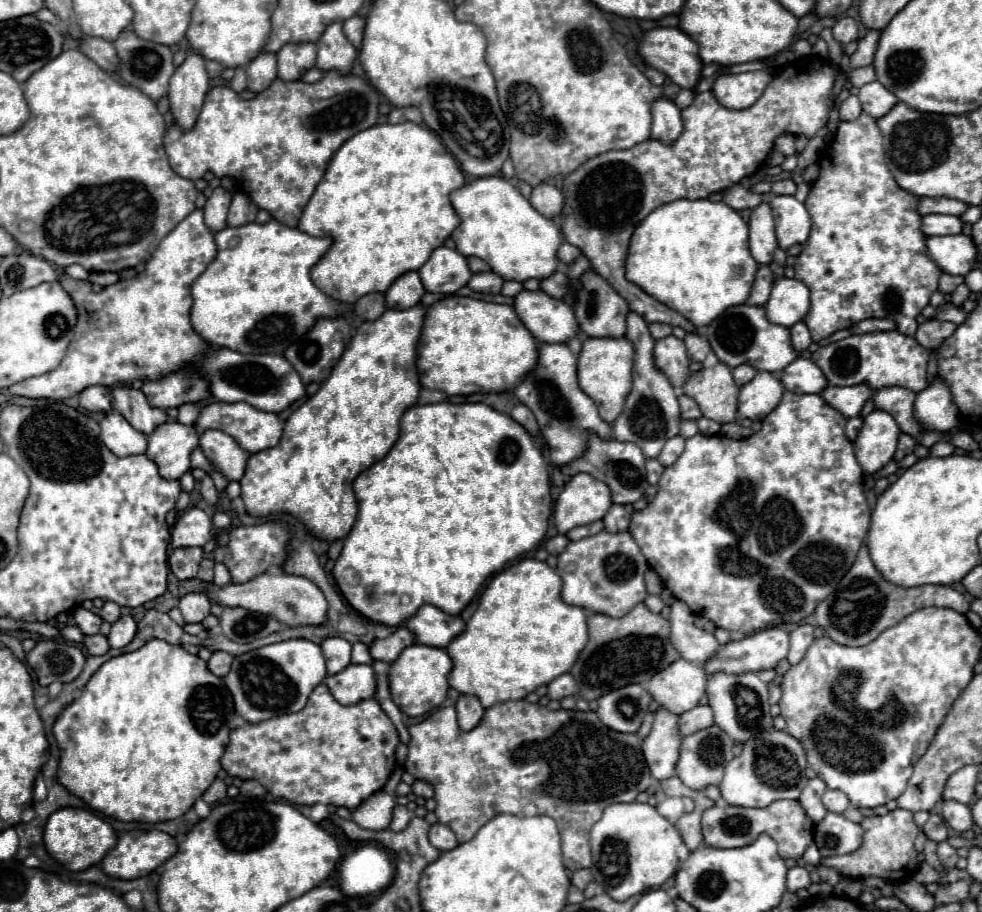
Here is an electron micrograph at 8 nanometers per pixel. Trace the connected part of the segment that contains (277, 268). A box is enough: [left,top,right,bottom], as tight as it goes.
[191,220,353,354]

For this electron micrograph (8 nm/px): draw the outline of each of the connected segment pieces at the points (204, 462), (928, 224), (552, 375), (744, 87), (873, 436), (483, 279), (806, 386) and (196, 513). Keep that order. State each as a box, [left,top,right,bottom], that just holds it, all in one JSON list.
[[191,448,213,472],[921,214,963,236],[511,335,611,466],[713,68,773,110],[853,410,901,474],[469,272,503,294],[779,358,827,394],[171,508,211,548]]

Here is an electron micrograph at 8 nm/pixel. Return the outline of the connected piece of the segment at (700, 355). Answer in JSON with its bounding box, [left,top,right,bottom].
[685,332,709,362]

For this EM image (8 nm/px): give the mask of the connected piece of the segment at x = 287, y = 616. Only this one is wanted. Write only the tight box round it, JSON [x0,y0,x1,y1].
[203,570,329,624]

